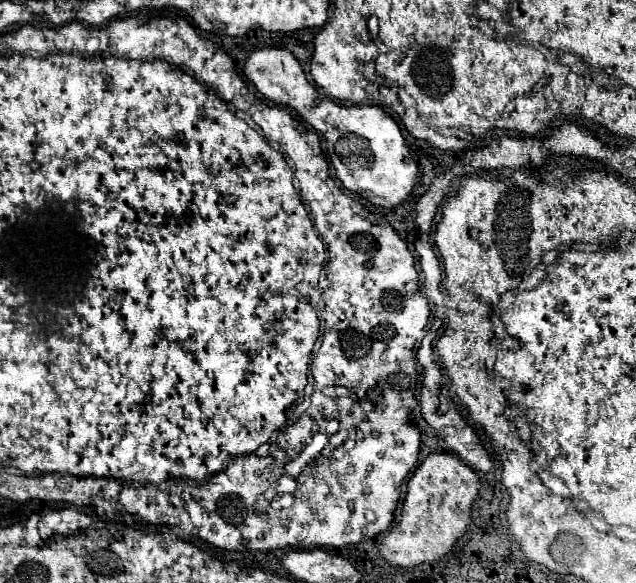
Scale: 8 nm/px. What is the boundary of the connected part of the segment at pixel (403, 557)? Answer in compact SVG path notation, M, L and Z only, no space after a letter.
M428 454L408 480L400 522L378 544L380 556L390 566L418 566L448 554L470 524L470 508L478 494L478 474L452 454Z

